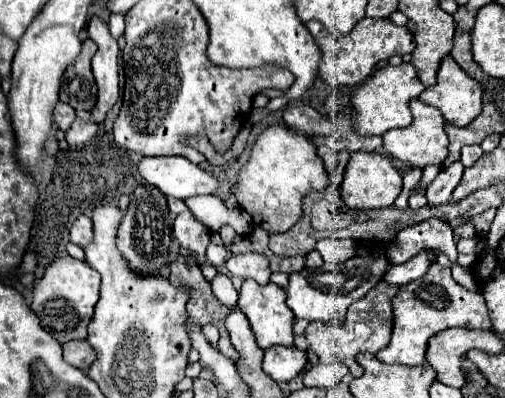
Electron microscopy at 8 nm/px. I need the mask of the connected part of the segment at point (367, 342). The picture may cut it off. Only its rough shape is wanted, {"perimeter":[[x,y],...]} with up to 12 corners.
{"perimeter":[[377,284],[353,302],[335,356],[353,378],[355,354],[377,354],[391,340],[391,296]]}

